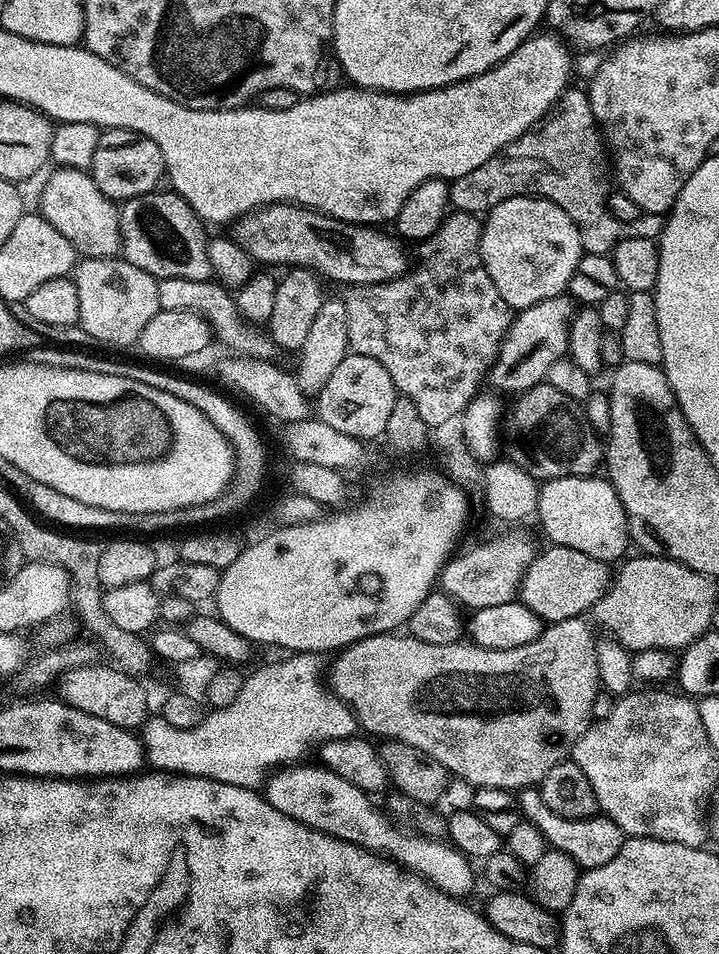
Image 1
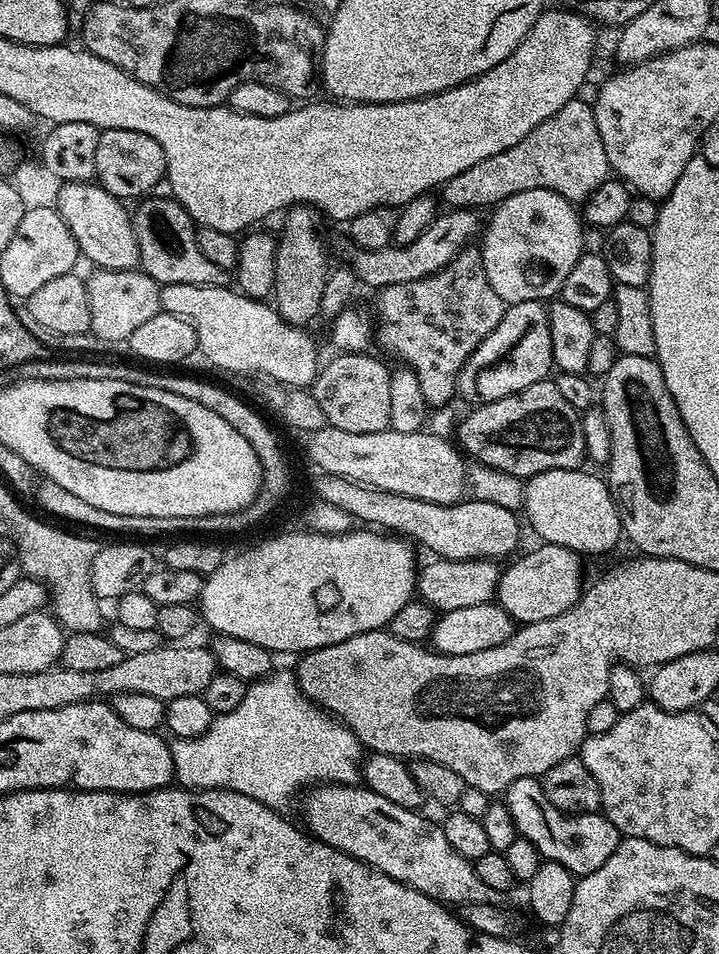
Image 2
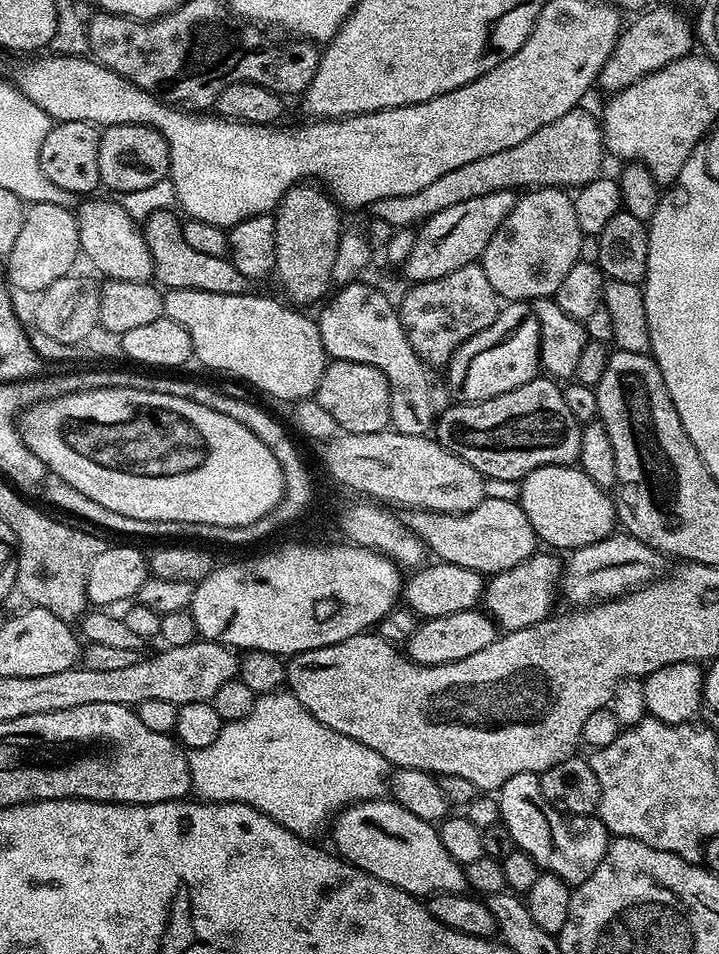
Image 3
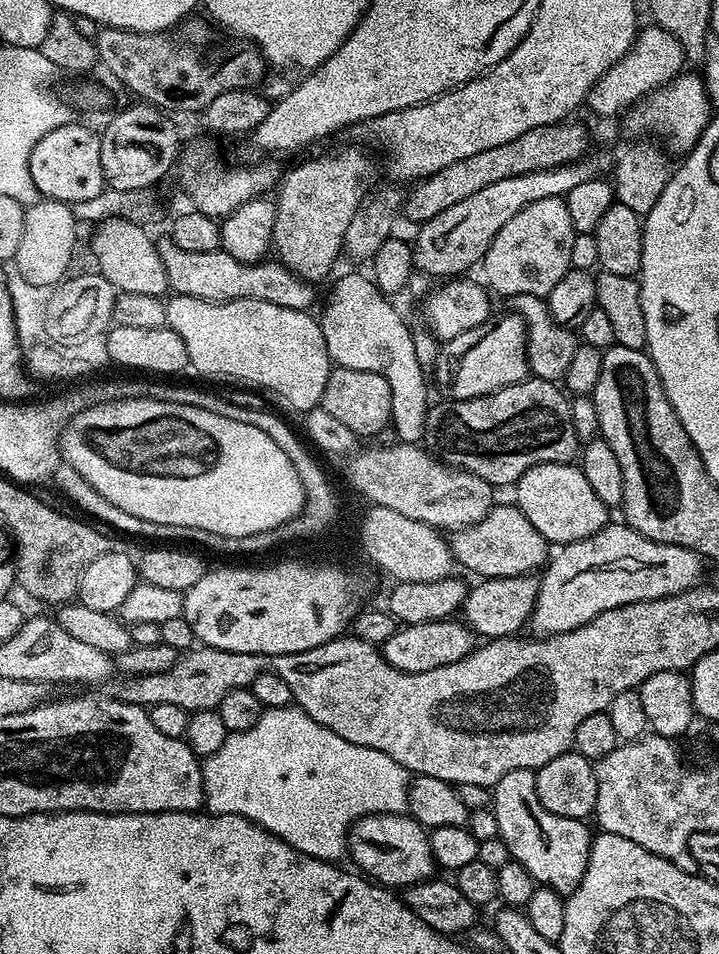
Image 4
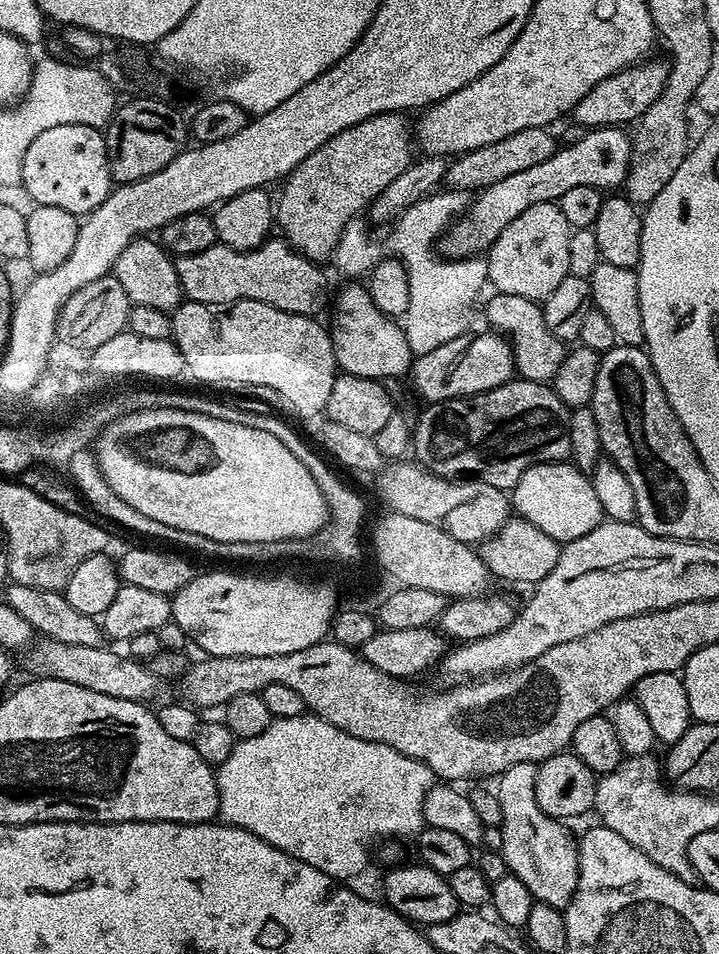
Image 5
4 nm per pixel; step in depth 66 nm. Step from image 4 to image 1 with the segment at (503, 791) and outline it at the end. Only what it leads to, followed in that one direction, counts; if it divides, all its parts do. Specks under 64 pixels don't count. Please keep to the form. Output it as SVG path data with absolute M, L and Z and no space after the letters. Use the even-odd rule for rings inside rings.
M539 787L521 788L518 792L518 811L527 823L530 823L544 835L549 848L557 848L562 854L570 854L576 865L582 869L606 866L618 850L622 850L625 842L624 831L610 817L597 814L581 820L562 818L562 814L554 814L550 806L540 797Z

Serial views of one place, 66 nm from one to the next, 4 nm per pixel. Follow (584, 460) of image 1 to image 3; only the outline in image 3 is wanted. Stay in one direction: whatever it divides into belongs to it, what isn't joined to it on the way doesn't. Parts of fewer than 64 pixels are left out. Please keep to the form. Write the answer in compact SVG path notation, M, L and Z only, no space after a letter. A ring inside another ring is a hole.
M537 378L526 382L526 386L518 386L518 390L510 390L506 394L498 394L498 398L490 398L483 400L477 404L465 404L463 402L456 402L451 405L453 408L448 408L439 413L434 421L436 433L434 439L436 443L440 444L446 451L452 452L458 458L462 458L470 466L474 466L474 470L478 470L481 476L488 480L502 479L515 480L517 482L523 481L524 477L529 476L534 470L538 470L542 466L554 466L555 464L567 464L569 466L575 465L580 459L580 430L582 425L576 421L574 414L570 414L570 406L566 406L566 398L564 397L563 387L555 379L552 378Z

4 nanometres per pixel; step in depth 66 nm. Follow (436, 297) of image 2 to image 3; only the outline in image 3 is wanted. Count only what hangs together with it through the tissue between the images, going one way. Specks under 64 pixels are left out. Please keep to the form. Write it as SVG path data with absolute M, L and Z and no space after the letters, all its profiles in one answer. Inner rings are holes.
M483 263L467 264L462 270L454 270L454 274L446 274L446 278L434 278L430 282L421 284L413 283L412 289L404 296L404 301L399 301L398 311L400 321L404 324L404 330L408 334L410 346L420 355L425 365L447 365L453 354L474 334L486 330L494 318L498 318L502 307L502 297L496 293L494 286L490 286L490 278L486 278L486 270Z

